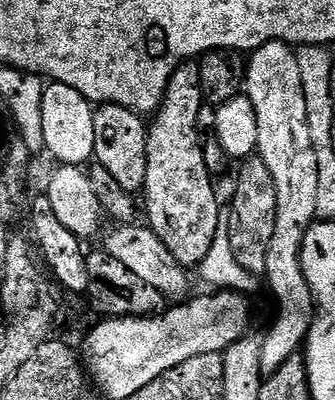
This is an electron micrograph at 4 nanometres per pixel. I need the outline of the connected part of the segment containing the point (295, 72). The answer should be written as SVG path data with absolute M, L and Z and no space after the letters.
M270 41L254 50L245 65L245 96L250 99L257 115L257 157L264 161L265 167L272 173L276 185L277 207L276 226L272 242L269 243L265 280L273 296L279 300L279 314L271 321L267 334L262 334L260 347L260 371L270 375L285 363L285 359L296 356L307 340L313 320L313 302L311 288L303 277L303 268L299 266L299 249L303 246L305 235L316 220L317 211L317 155L307 122L305 111L305 91L301 91L301 67L297 67L296 50L281 41Z

